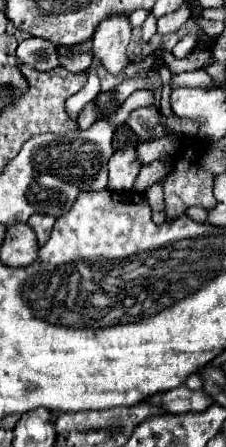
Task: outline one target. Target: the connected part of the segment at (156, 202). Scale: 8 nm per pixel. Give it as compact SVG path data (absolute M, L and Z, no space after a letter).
M153 184L147 192L145 192L151 208L153 208L153 222L155 224L167 224L171 222L165 214L165 200L163 200L163 186L161 184Z

